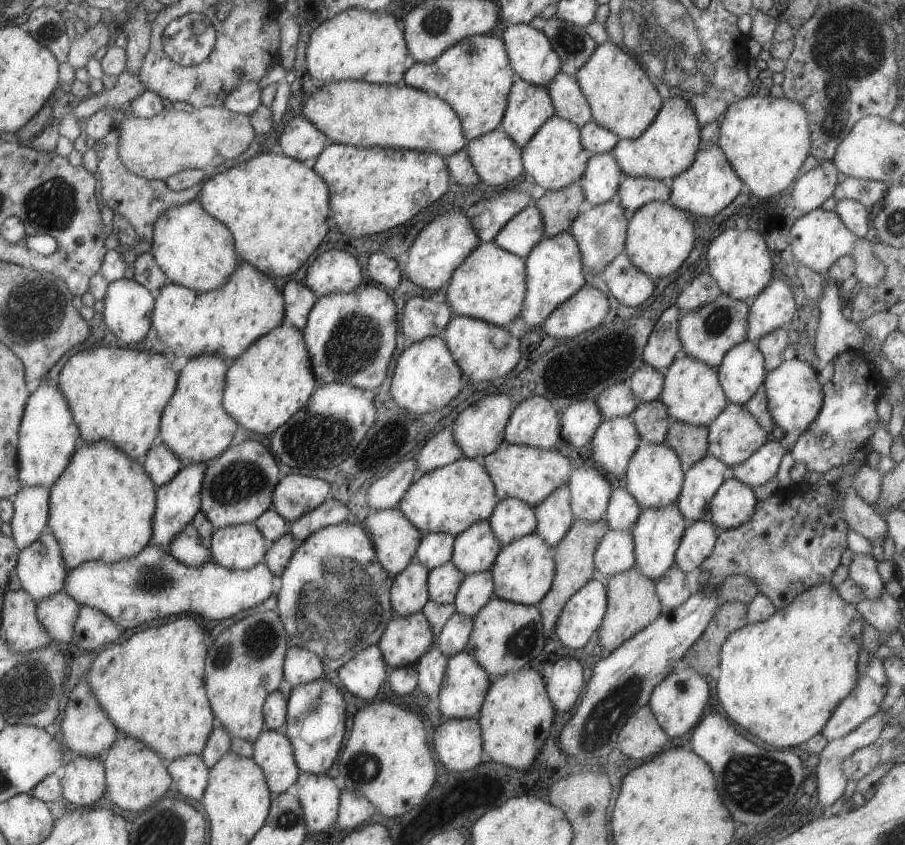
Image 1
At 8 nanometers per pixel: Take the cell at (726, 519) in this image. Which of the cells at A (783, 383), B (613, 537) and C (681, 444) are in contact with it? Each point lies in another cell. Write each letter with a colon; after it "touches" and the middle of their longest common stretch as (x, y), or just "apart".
A: apart
B: apart
C: apart

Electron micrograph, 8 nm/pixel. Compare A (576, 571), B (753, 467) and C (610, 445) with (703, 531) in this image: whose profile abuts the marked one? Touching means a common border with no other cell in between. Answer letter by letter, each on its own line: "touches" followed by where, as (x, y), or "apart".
A: apart
B: apart
C: apart

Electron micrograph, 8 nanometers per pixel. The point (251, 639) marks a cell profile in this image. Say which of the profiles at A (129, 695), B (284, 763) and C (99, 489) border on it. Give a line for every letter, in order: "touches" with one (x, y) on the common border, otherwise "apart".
A: touches (204, 684)
B: touches (257, 736)
C: apart

